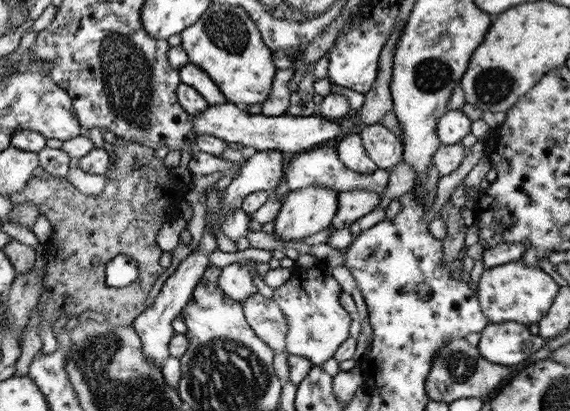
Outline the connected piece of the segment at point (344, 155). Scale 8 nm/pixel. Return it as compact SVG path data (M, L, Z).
M347 134L339 142L334 143L339 160L349 170L354 170L361 174L371 174L378 168L375 162L369 158L359 134Z

